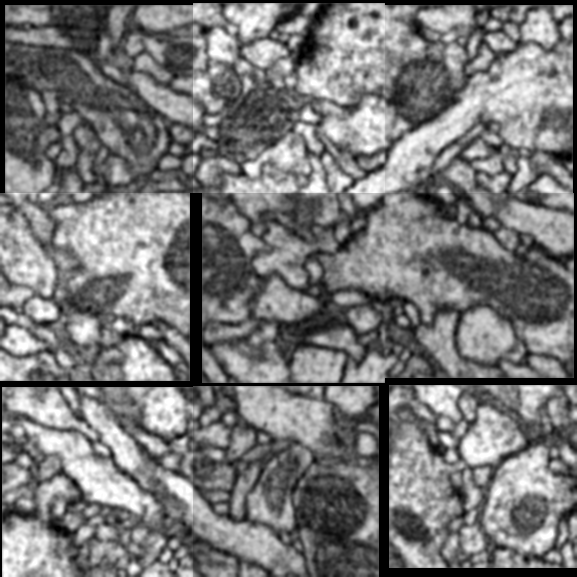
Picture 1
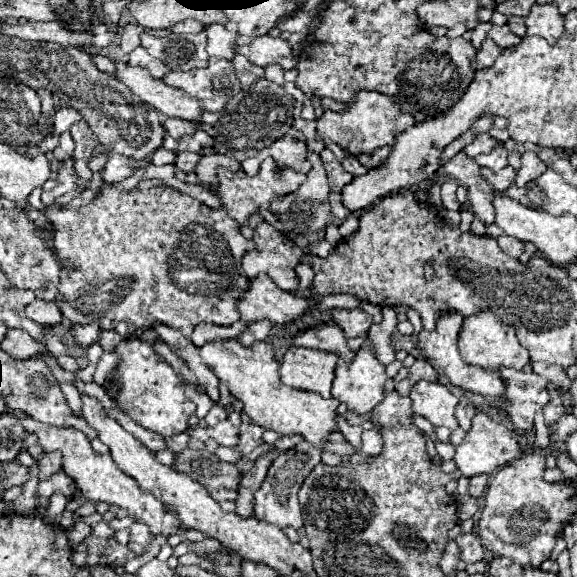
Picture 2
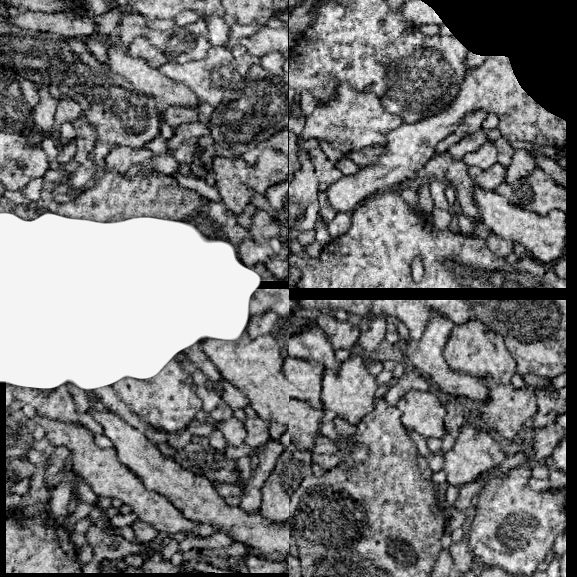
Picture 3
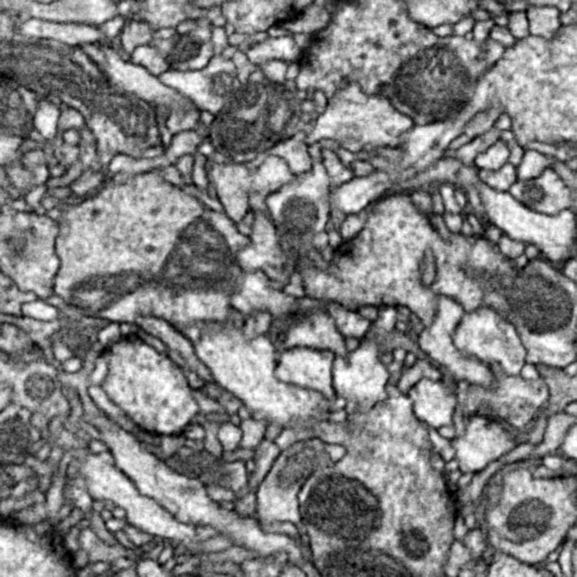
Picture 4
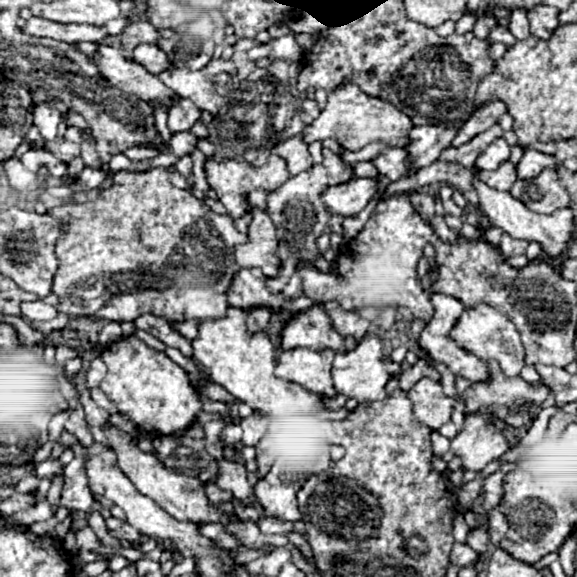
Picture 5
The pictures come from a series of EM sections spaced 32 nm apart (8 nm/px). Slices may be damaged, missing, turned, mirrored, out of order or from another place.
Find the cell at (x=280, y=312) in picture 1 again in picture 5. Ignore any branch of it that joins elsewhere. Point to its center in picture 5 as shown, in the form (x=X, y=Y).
(x=248, y=289)

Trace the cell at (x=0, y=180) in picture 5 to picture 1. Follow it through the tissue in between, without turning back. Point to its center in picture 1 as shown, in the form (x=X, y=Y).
(x=21, y=257)

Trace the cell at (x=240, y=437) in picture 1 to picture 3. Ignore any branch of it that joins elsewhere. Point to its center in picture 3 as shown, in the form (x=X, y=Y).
(x=257, y=431)

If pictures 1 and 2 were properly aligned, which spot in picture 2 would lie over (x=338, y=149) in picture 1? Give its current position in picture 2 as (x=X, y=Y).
(x=338, y=147)

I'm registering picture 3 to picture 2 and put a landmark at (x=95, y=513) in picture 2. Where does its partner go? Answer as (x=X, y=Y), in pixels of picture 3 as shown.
(x=100, y=509)

